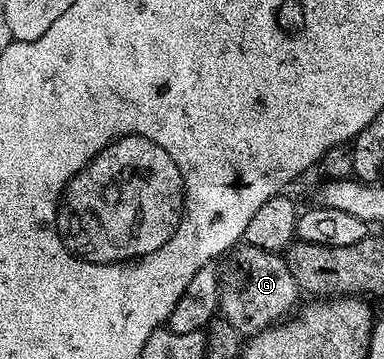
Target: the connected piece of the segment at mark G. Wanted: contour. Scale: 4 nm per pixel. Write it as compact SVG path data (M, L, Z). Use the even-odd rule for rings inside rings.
M248 244L234 246L220 263L219 283L220 317L229 321L241 336L255 335L282 321L298 305L299 291L295 276L291 276L284 257L271 250L255 248Z

